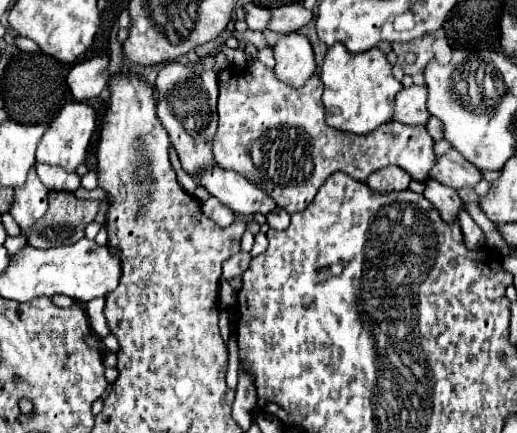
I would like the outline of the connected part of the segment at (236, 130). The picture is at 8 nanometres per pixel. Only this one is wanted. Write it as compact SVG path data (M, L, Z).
M259 60L245 62L241 66L229 66L219 72L219 128L213 144L215 162L223 170L245 168L245 178L259 186L263 192L277 202L277 206L285 208L289 214L301 212L315 198L317 190L325 184L325 180L335 172L345 172L359 182L365 182L371 172L381 170L389 164L395 164L411 174L413 180L427 180L437 154L433 150L433 138L429 136L425 126L407 126L391 120L389 124L381 124L373 132L365 136L357 136L351 132L343 132L325 124L325 108L323 108L323 82L313 76L303 88L291 88L283 84L273 70L265 68Z

